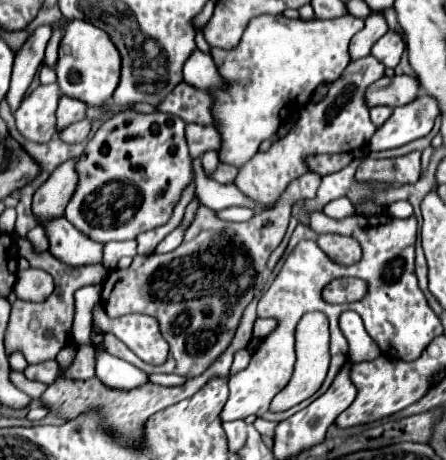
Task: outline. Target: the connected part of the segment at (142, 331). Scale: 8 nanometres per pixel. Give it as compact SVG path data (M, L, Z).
M103 305L93 307L93 327L103 329L103 333L113 333L117 339L121 339L139 359L161 365L167 361L167 341L163 341L163 335L159 333L159 323L155 317L147 317L143 313L129 313L123 317L107 317L107 311Z

